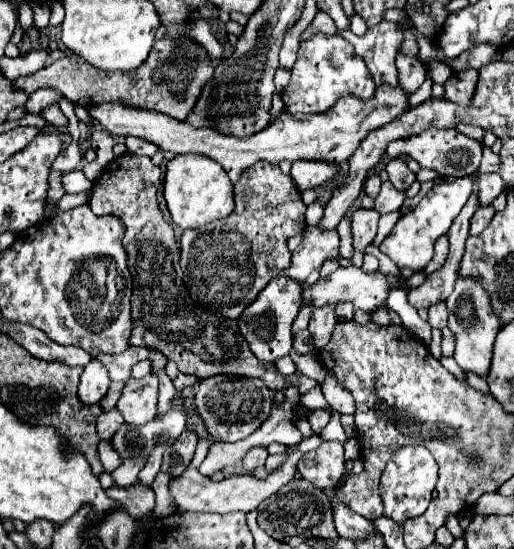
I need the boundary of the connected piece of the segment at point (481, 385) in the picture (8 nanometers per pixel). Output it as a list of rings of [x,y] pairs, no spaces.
[[[465,372],[465,375],[467,382],[471,387],[485,394],[490,393],[489,386],[485,378],[478,377],[478,375],[476,375],[475,373]]]

